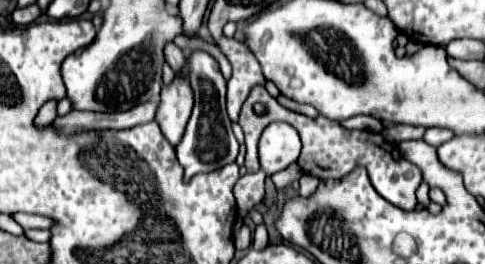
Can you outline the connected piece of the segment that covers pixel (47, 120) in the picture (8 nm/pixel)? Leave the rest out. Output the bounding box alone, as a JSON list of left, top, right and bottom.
[35,101,57,129]

